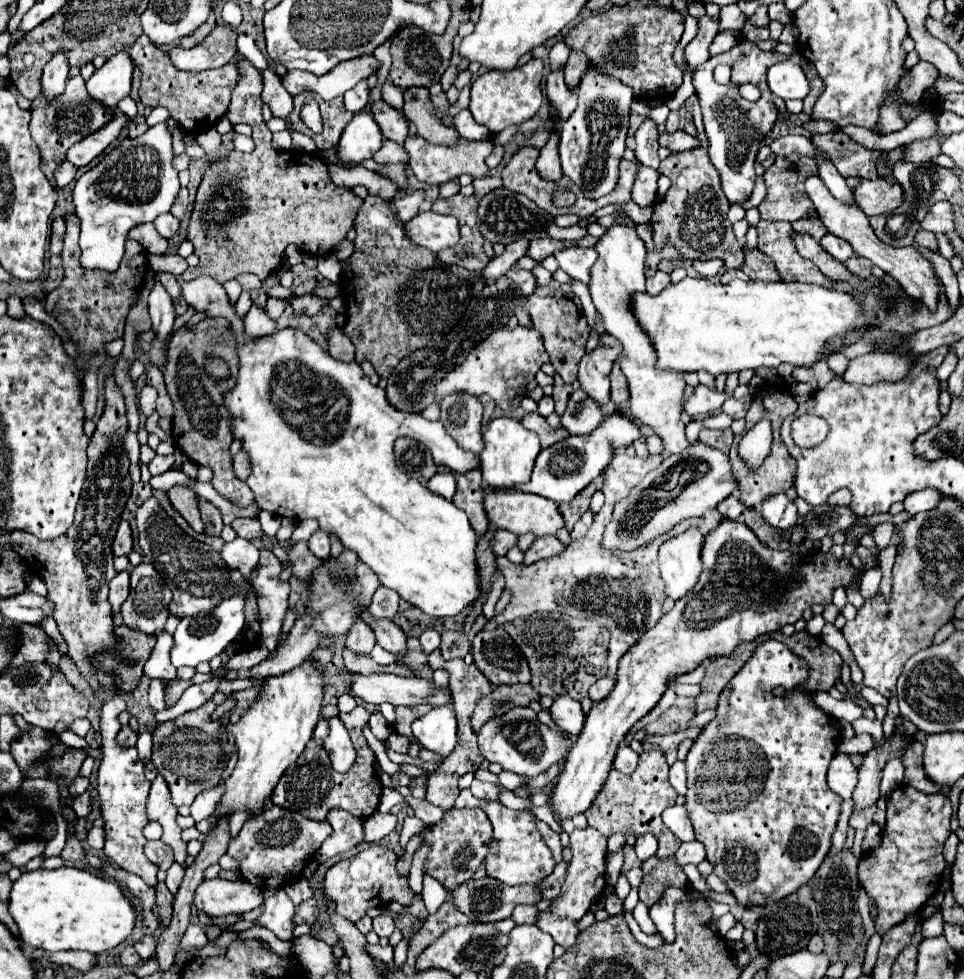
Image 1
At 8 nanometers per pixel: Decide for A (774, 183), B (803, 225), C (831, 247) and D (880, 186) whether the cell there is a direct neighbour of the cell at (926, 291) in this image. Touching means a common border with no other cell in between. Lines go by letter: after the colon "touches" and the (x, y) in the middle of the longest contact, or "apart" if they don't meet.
A: touches (807, 194)
B: touches (821, 221)
C: touches (843, 239)
D: touches (860, 208)

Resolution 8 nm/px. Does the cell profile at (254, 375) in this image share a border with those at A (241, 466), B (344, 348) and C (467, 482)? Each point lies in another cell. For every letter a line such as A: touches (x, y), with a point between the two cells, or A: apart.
A: touches (249, 463)
B: touches (335, 358)
C: touches (467, 517)

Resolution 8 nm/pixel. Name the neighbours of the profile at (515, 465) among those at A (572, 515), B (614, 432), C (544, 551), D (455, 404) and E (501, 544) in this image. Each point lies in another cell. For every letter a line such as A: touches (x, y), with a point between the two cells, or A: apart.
A: apart
B: touches (531, 472)
C: apart
D: touches (483, 441)
E: apart

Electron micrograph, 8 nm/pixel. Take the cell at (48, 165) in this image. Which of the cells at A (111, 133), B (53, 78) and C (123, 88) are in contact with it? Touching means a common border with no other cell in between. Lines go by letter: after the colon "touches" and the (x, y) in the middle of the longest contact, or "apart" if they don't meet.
A: touches (88, 135)
B: touches (55, 96)
C: touches (95, 100)

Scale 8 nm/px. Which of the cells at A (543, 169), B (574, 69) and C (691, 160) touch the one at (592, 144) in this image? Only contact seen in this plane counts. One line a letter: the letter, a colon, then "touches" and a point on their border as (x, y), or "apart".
A: touches (558, 152)
B: touches (582, 77)
C: apart

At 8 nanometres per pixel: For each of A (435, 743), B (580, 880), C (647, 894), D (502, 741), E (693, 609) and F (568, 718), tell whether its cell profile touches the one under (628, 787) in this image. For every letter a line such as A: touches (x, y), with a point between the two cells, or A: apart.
A: apart
B: touches (597, 830)
C: touches (664, 858)
D: apart
E: touches (598, 791)
F: apart

